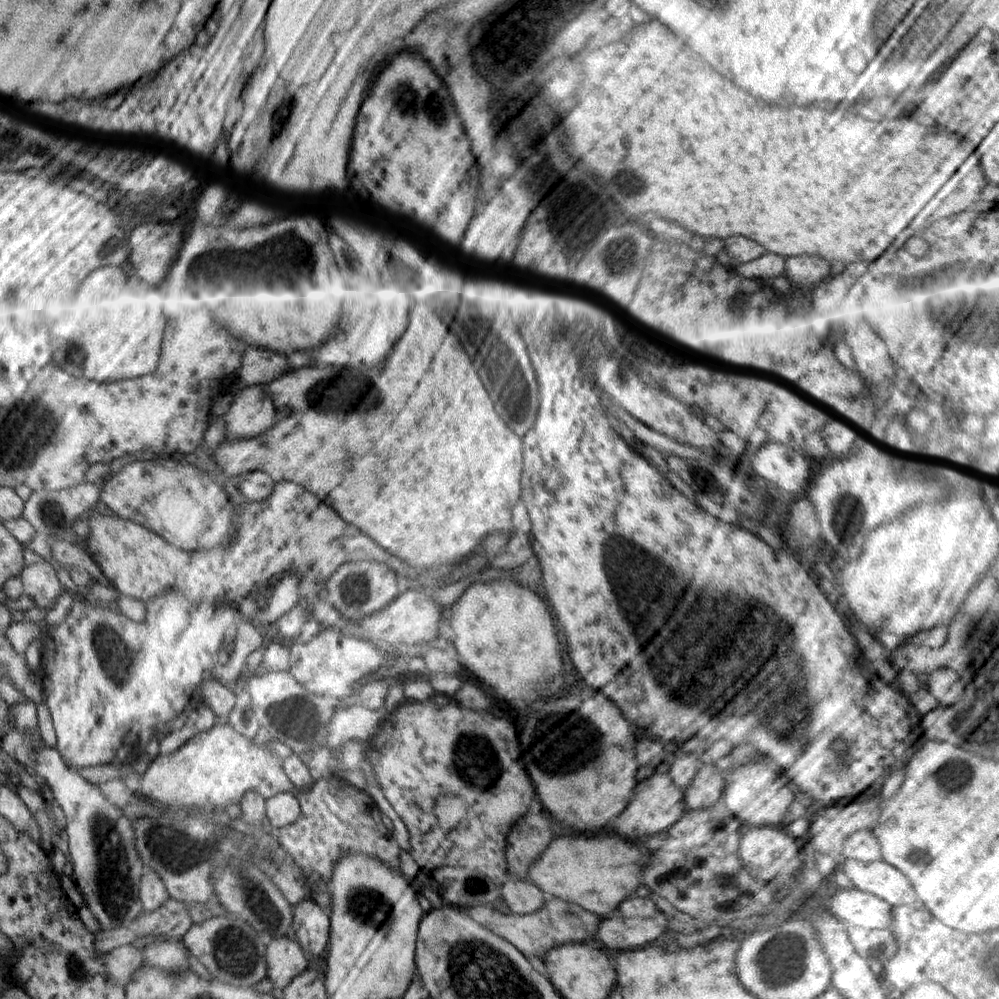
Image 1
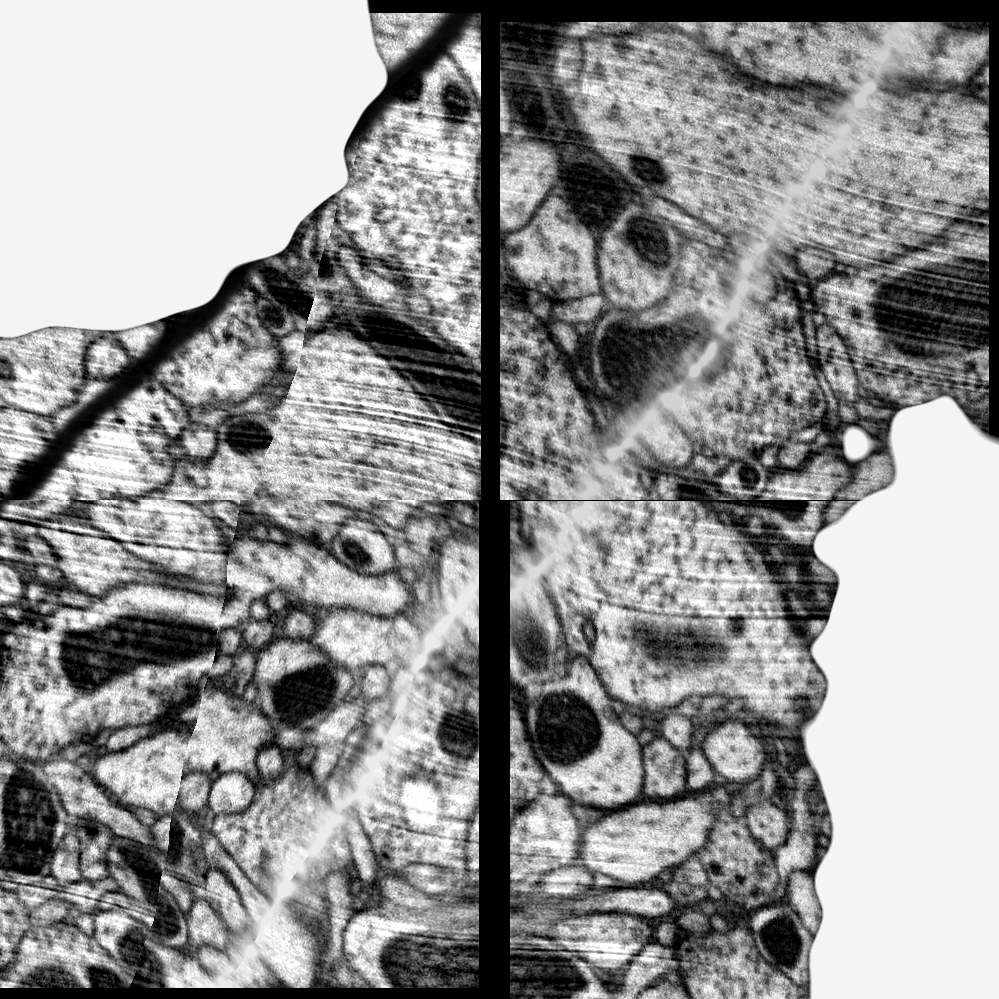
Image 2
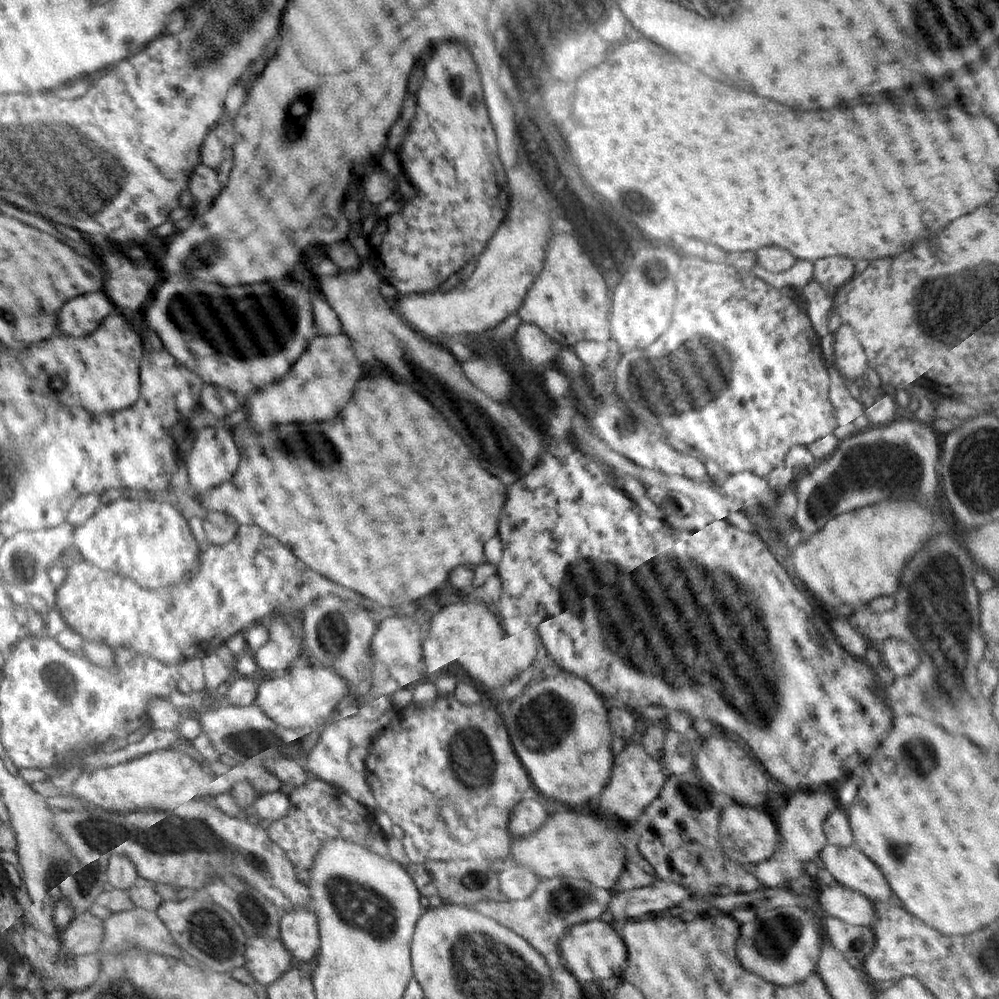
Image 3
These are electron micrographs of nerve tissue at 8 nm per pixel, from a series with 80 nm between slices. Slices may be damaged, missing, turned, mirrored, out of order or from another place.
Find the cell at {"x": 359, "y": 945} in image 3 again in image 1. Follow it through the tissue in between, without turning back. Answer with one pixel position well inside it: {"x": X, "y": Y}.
{"x": 376, "y": 917}

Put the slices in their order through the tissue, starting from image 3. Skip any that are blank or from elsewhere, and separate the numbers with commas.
3, 1, 2

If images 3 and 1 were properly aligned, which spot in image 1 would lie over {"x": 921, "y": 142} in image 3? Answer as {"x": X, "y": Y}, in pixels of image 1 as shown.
{"x": 880, "y": 152}

